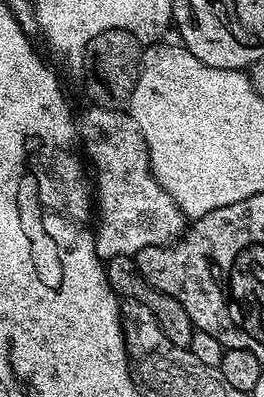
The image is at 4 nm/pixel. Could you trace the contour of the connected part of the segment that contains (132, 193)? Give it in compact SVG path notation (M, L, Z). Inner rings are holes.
M89 107L89 110L85 113L85 118L82 119L82 121L79 121L79 141L80 144L85 144L85 153L84 156L87 158L89 156L89 161L91 164L93 164L93 169L95 172L97 172L97 189L95 185L95 209L97 212L97 209L99 212L101 212L101 222L98 223L98 225L95 225L95 240L97 242L97 256L102 259L108 259L110 257L114 257L115 255L136 255L139 251L143 251L147 247L151 247L152 245L168 245L174 241L177 240L178 237L181 236L183 230L186 228L187 225L187 218L184 213L181 212L181 208L178 207L177 204L173 202L171 199L171 195L167 195L167 191L163 188L161 184L158 183L157 177L155 174L153 174L153 169L149 166L149 152L147 151L147 143L143 139L143 135L139 131L139 127L136 125L136 123L133 121L132 117L129 116L128 112L125 111L118 111L115 109L102 109L100 107Z

